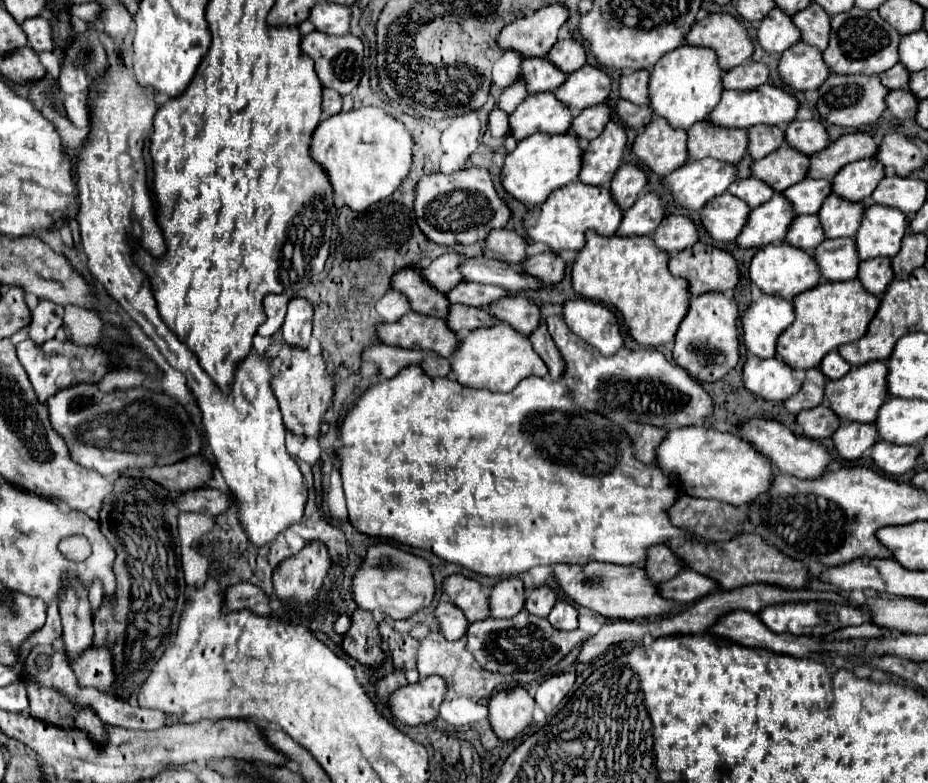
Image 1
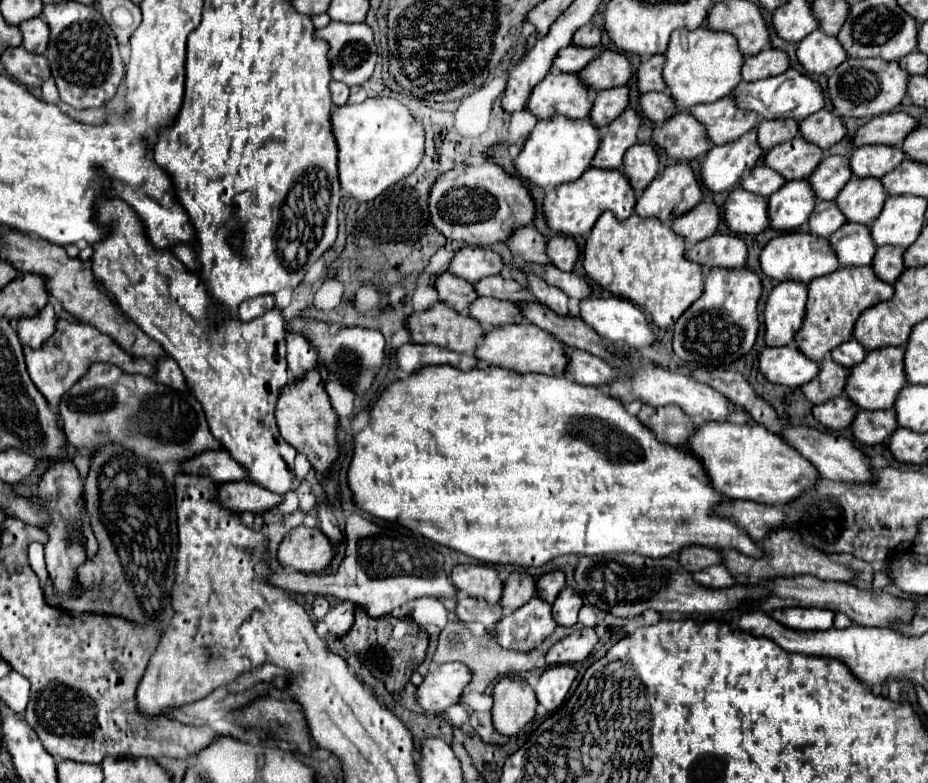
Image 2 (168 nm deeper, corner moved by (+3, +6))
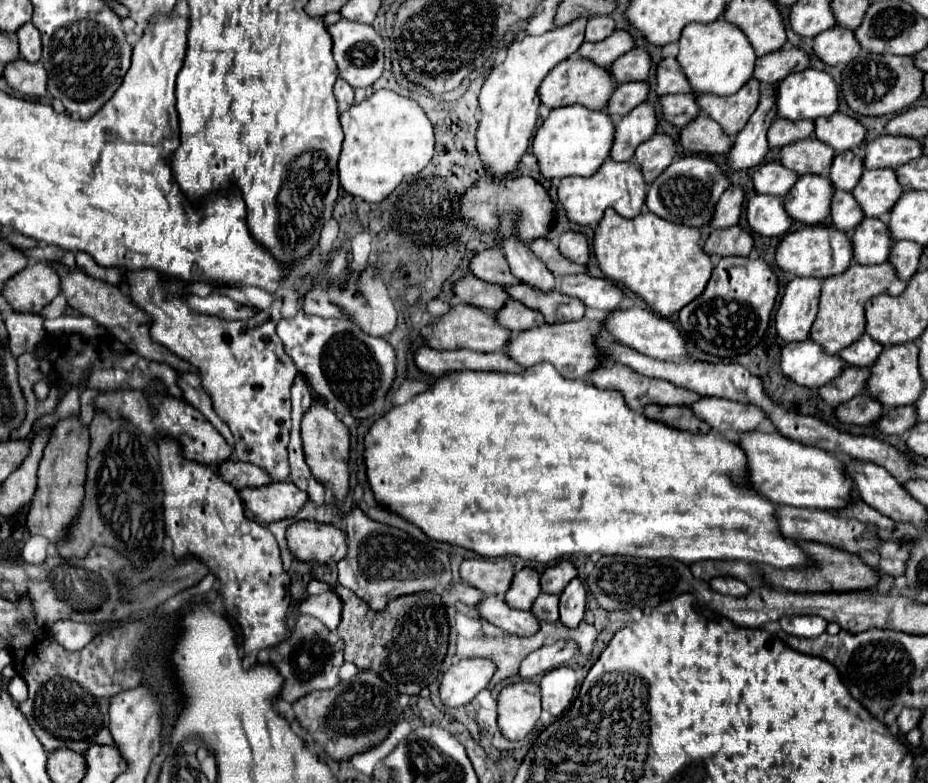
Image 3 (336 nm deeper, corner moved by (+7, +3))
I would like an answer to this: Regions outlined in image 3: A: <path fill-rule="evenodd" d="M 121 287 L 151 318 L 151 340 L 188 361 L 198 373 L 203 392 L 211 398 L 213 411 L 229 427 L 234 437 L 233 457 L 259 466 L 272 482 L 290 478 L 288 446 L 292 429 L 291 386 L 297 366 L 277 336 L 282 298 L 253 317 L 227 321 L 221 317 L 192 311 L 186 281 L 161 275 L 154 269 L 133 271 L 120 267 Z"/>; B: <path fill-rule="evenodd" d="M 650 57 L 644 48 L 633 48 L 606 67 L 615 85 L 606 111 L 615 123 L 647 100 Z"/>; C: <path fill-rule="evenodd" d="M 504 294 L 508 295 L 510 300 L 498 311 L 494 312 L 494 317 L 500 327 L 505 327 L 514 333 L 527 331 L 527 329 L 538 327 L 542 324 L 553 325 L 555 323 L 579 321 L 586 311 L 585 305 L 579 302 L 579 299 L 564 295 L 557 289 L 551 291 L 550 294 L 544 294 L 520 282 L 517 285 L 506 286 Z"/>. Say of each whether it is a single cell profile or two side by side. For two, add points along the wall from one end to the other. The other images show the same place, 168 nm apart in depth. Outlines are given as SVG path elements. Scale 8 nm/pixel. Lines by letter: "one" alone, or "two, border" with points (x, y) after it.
A: one
B: two, border (645, 82), (636, 80), (615, 85)
C: two, border (510, 300), (518, 300), (536, 310), (542, 315), (544, 323)

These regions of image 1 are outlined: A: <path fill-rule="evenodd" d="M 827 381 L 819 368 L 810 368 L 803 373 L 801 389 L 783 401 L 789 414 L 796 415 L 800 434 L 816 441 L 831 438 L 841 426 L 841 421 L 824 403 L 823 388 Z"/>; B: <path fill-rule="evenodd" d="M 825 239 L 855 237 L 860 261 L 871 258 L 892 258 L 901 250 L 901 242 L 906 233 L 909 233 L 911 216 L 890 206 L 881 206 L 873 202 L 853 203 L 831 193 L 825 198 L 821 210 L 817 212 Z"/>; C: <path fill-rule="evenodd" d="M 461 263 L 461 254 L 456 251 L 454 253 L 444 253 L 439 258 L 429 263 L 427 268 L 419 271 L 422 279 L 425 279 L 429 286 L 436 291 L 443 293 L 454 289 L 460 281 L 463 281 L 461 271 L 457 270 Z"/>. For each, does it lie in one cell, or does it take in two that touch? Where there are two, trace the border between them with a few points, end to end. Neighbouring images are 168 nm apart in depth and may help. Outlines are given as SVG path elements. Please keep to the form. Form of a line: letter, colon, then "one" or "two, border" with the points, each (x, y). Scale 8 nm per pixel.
A: two, border (823, 403), (802, 409), (796, 415)
B: two, border (866, 204), (863, 207), (855, 236)
C: one

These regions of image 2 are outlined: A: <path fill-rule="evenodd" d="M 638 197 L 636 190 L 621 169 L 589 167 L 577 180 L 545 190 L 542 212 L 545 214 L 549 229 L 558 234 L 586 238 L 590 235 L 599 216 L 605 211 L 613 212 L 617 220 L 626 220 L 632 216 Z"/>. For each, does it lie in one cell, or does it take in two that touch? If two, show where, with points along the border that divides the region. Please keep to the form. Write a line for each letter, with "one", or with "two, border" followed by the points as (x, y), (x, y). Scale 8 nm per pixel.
A: one

